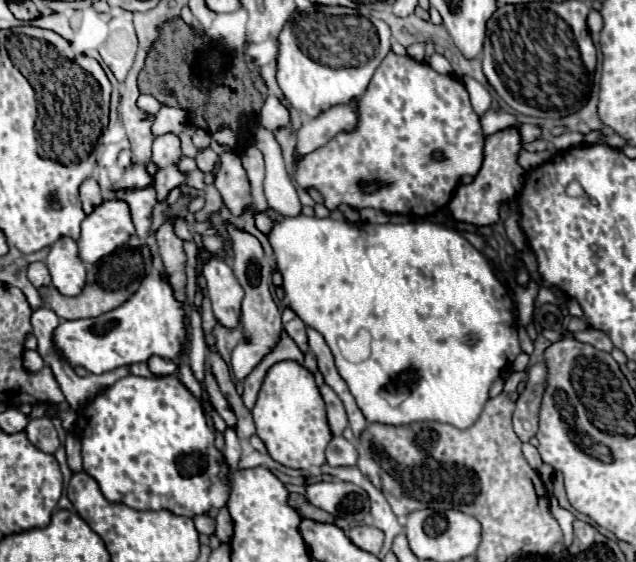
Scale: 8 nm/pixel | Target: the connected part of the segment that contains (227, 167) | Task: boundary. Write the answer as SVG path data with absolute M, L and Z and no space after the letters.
M226 154L220 158L220 170L216 174L214 186L222 194L224 204L234 216L240 216L244 208L252 204L250 182L236 154Z

